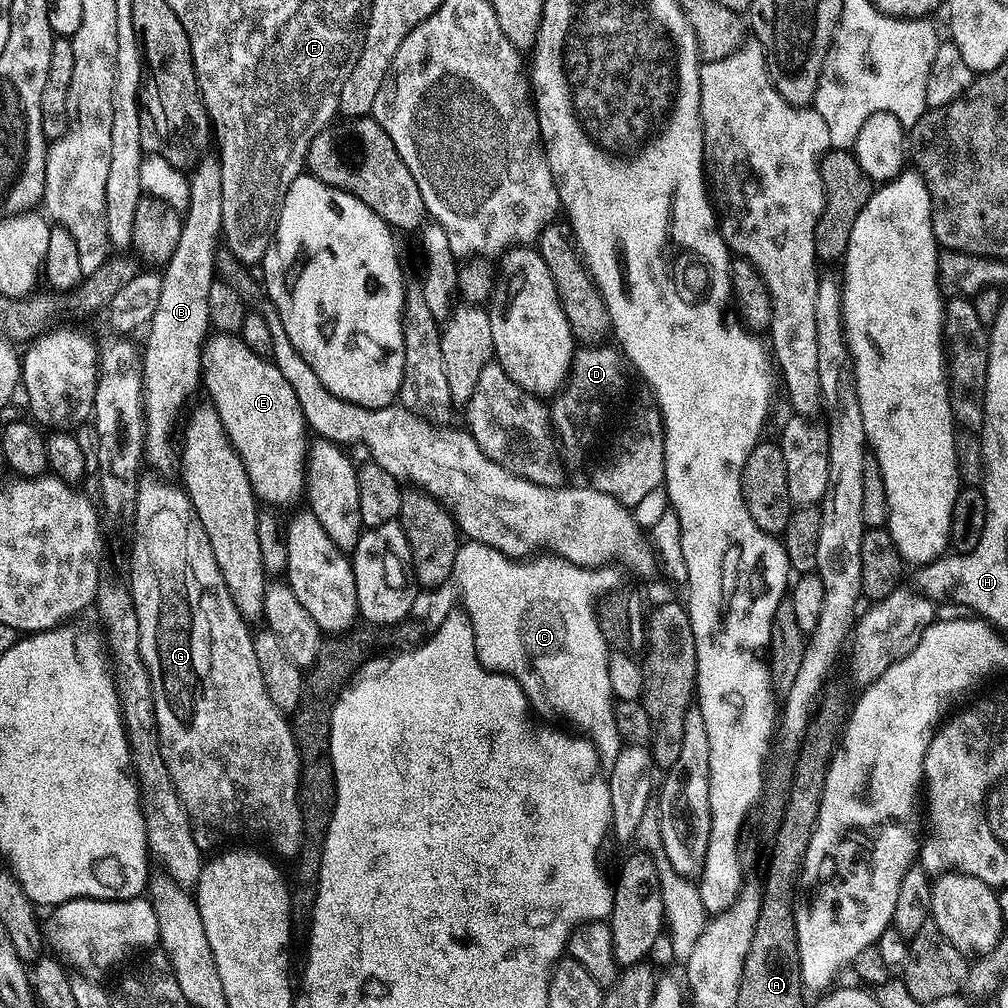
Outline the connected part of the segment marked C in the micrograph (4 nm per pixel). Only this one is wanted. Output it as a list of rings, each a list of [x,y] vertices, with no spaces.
[[[468,540],[461,543],[456,555],[454,576],[457,581],[460,579],[460,590],[464,594],[462,607],[472,617],[474,646],[482,666],[489,672],[505,672],[513,676],[518,686],[522,686],[529,705],[541,717],[573,724],[568,726],[592,741],[605,765],[615,764],[622,747],[622,737],[616,725],[610,686],[610,649],[604,640],[604,631],[600,629],[597,605],[592,605],[592,592],[584,577],[587,576],[585,569],[551,554],[540,554],[535,558],[503,556],[490,546]]]

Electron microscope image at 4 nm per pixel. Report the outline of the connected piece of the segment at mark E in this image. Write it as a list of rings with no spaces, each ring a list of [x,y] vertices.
[[[212,334],[204,341],[200,355],[200,375],[203,391],[208,391],[207,399],[216,409],[218,418],[222,418],[222,426],[242,458],[242,466],[246,466],[246,474],[257,501],[276,510],[281,510],[287,504],[296,504],[299,500],[301,503],[306,492],[310,429],[302,414],[302,406],[298,406],[294,389],[290,387],[290,382],[286,382],[286,378],[282,378],[282,370],[278,370],[269,357],[254,354],[254,350],[250,350],[250,346],[246,346],[239,335]]]

